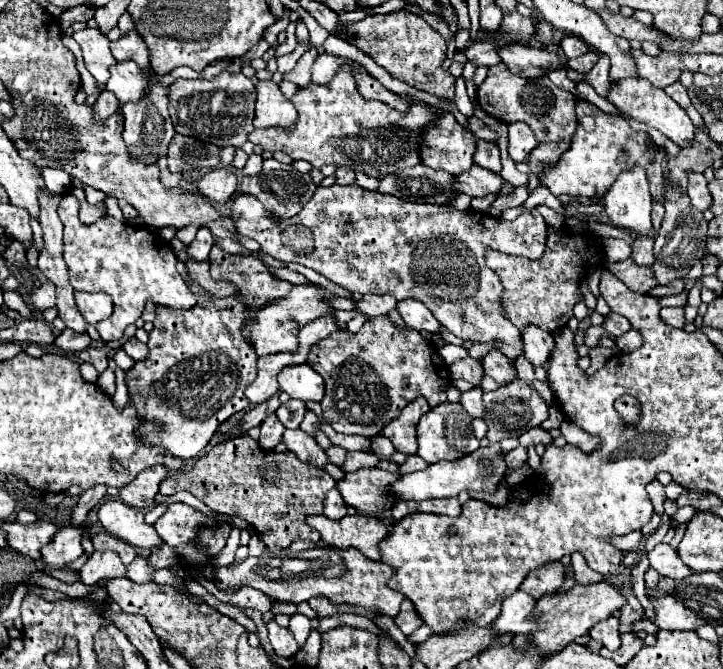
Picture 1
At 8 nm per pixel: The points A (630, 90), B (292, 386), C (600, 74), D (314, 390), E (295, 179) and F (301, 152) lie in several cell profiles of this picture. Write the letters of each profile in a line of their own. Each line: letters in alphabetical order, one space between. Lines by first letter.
A
B D
C
E
F

